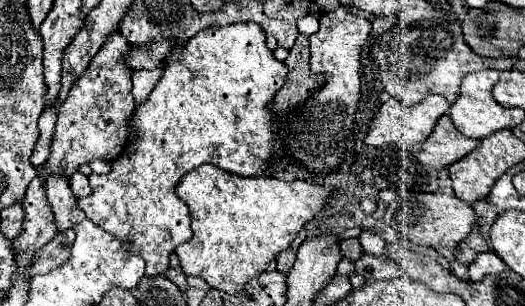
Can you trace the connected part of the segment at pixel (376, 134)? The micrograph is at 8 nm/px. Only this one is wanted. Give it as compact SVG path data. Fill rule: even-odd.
M429 95L423 103L413 105L413 107L407 107L407 105L403 105L403 103L399 103L397 99L391 97L391 99L387 99L387 101L379 107L379 111L375 113L375 117L373 117L373 121L371 121L371 127L369 127L369 133L367 133L367 137L363 139L363 143L365 143L367 147L369 147L369 145L381 147L381 145L385 145L385 143L397 143L397 145L405 145L405 147L419 145L419 143L423 143L423 141L431 135L431 131L433 131L437 119L439 119L443 113L447 113L447 109L449 109L449 101L447 101L443 95Z

